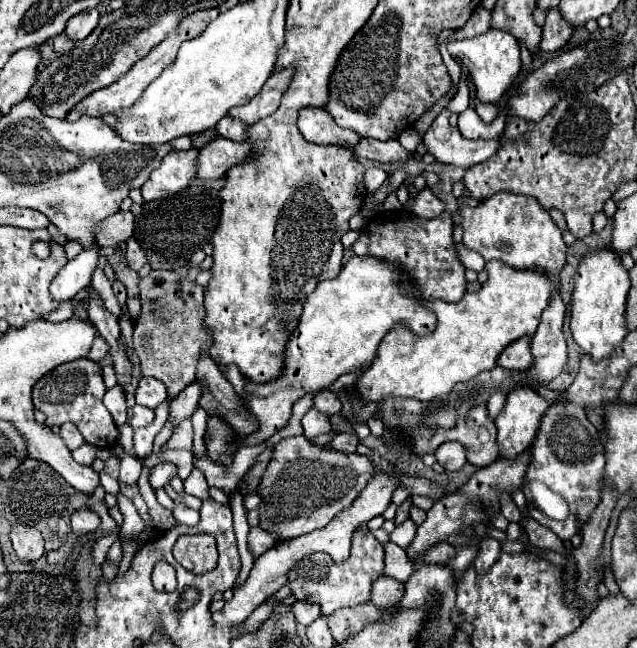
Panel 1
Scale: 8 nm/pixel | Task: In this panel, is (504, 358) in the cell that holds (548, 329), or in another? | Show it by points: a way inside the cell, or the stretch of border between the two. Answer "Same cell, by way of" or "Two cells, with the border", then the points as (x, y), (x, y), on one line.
Two cells, with the border (519, 373), (526, 372), (533, 366), (534, 357), (531, 353), (532, 336)

